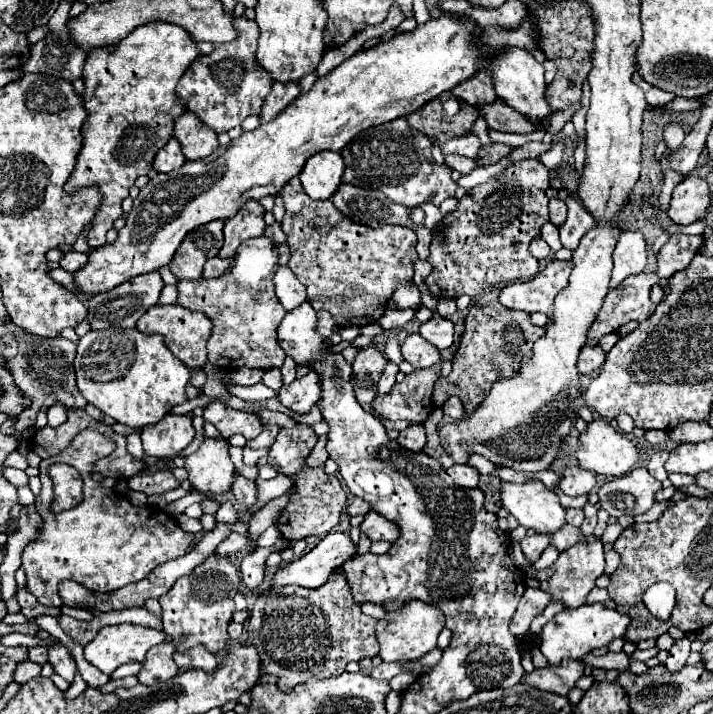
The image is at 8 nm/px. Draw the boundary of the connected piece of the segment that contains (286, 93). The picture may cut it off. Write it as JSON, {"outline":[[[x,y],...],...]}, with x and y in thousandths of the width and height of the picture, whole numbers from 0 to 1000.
{"outline":[[[386,113],[380,130],[372,136],[372,144],[366,153],[366,169],[380,169],[414,136],[419,136],[419,130],[422,130],[422,119],[394,119],[394,113]]]}

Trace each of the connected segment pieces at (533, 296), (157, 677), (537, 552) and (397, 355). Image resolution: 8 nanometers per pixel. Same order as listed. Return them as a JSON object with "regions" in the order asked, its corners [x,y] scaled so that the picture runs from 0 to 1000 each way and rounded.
{"regions":[[[[773,363],[756,382],[753,388],[734,394],[734,396],[719,396],[703,405],[703,424],[717,433],[731,433],[731,436],[756,436],[764,438],[767,444],[776,441],[776,416],[798,399],[798,382],[804,380],[801,366],[787,366],[787,363]]],[[[229,898],[226,903],[217,903],[215,909],[209,909],[203,926],[198,929],[198,940],[195,940],[195,957],[201,959],[220,959],[226,954],[240,951],[243,945],[248,945],[248,931],[243,926],[243,903],[237,898]]],[[[739,749],[734,758],[731,758],[731,769],[734,769],[734,777],[739,786],[753,786],[759,780],[759,775],[770,766],[770,752],[767,749]]],[[[548,469],[546,478],[543,478],[543,486],[540,486],[540,497],[543,503],[551,508],[551,511],[560,511],[565,506],[565,497],[560,492],[560,478],[557,478],[557,469]]]]}

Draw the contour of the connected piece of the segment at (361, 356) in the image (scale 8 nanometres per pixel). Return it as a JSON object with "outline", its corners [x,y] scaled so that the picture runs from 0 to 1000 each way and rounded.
{"outline":[[[518,483],[504,489],[498,506],[495,506],[495,525],[492,525],[492,539],[498,545],[501,562],[509,570],[518,570],[518,564],[526,559],[529,553],[529,534],[537,525],[543,511],[540,497]]]}

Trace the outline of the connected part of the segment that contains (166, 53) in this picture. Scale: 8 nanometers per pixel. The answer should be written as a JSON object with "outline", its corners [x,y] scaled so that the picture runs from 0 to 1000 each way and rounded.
{"outline":[[[203,32],[187,41],[164,63],[130,69],[130,74],[122,74],[116,94],[116,150],[122,155],[122,167],[114,183],[116,206],[111,211],[108,234],[91,259],[91,268],[100,270],[116,259],[139,259],[144,270],[142,293],[136,296],[130,318],[125,324],[125,343],[130,349],[147,343],[147,326],[158,318],[158,310],[173,301],[170,282],[181,273],[184,259],[195,245],[206,245],[212,239],[217,214],[243,192],[243,169],[259,155],[254,139],[245,136],[245,122],[276,77],[279,71],[273,69],[268,49],[243,32]]]}

